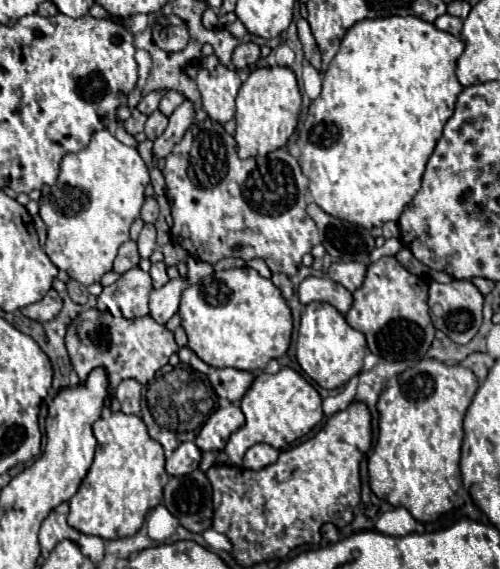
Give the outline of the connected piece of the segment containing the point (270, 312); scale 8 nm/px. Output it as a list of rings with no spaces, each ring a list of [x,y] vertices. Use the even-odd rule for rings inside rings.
[[[228,269],[190,285],[180,297],[180,319],[188,335],[188,347],[210,367],[234,367],[240,371],[262,371],[270,359],[278,359],[288,351],[292,335],[290,307],[270,279],[264,279],[256,269]]]

